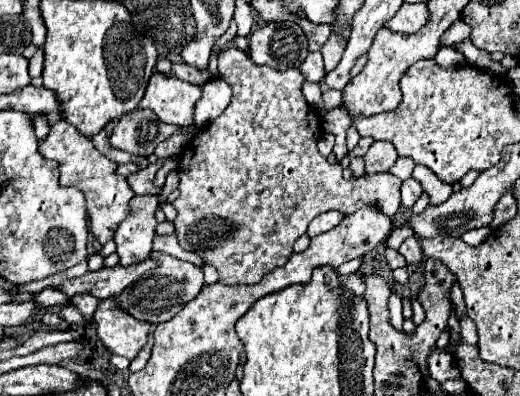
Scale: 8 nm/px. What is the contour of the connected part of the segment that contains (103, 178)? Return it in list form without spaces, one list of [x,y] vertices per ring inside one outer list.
[[[60,120],[50,126],[48,138],[40,144],[40,154],[44,160],[54,160],[60,166],[60,184],[62,186],[74,186],[80,188],[86,196],[86,208],[90,216],[90,230],[94,238],[102,244],[102,256],[114,252],[114,232],[118,224],[128,216],[130,206],[128,202],[134,198],[132,188],[128,186],[124,176],[116,174],[116,162],[110,162],[104,154],[100,154],[92,140],[82,136],[76,126],[68,124],[66,120]]]

